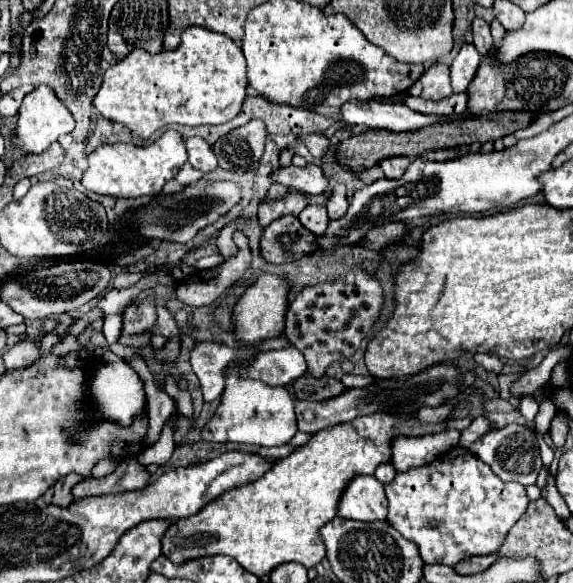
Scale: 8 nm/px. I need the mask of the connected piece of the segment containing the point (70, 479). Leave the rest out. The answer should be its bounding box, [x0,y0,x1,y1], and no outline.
[52,474,83,508]

